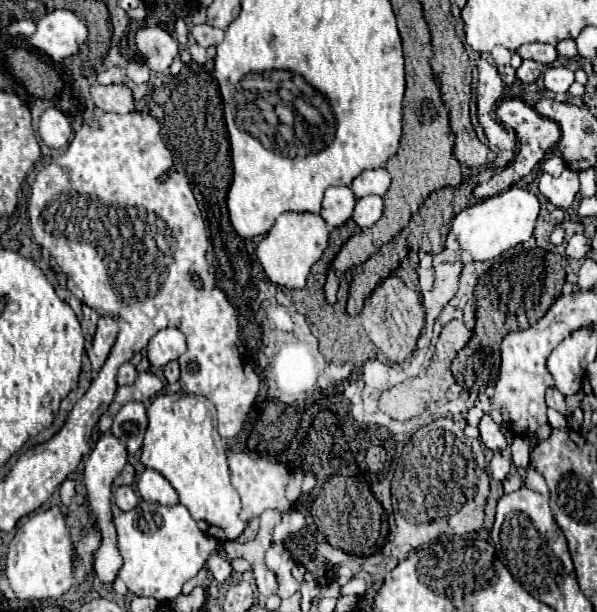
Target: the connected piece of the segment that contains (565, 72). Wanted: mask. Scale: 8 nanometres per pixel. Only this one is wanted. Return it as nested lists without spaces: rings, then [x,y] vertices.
[[[565,65],[547,67],[543,73],[543,79],[545,79],[545,87],[553,93],[565,93],[569,89],[569,85],[575,81],[573,71],[567,69]]]

